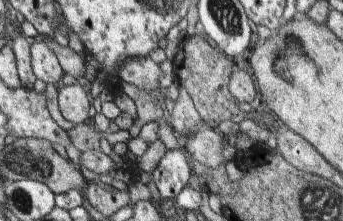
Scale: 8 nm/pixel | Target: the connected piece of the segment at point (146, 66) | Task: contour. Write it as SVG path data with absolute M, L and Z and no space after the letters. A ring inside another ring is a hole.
M150 56L143 58L127 58L119 70L117 76L125 86L137 87L142 90L157 93L159 91L159 78L161 67L151 60Z

